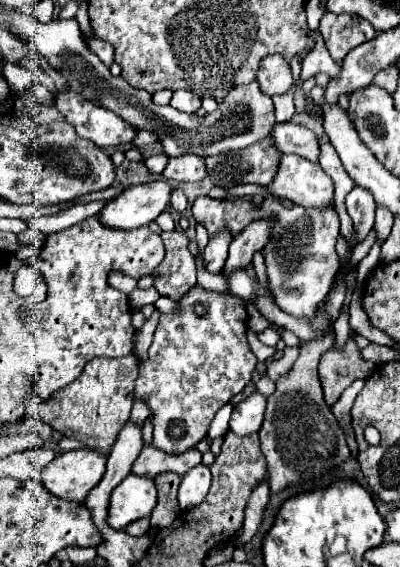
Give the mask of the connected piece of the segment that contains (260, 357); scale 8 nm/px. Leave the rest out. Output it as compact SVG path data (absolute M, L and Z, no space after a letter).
M248 327L246 333L250 348L252 349L254 355L256 355L256 358L259 362L264 362L266 359L273 356L273 354L275 353L274 347L268 347L262 344L258 340L257 335Z

